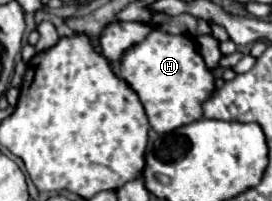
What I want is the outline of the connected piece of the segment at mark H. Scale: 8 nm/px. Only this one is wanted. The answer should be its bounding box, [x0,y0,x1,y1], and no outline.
[119,27,215,133]

